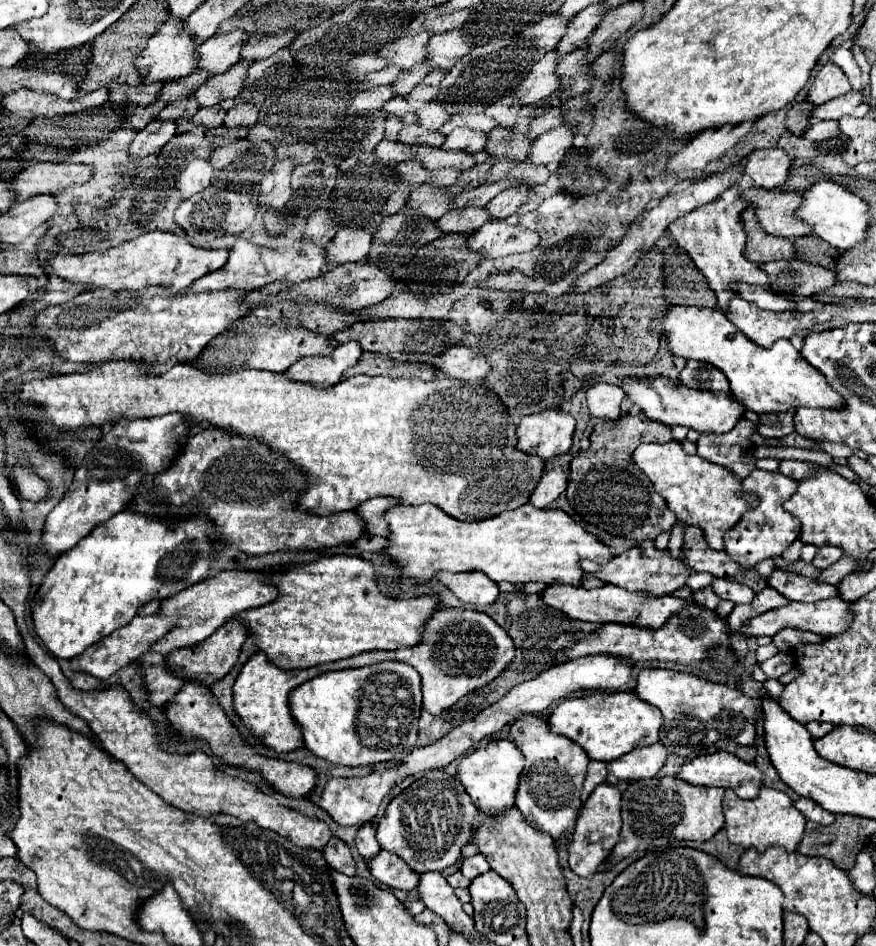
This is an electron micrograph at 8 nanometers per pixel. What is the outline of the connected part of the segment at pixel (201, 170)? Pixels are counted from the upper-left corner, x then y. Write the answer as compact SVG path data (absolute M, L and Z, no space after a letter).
M196 158L192 160L180 174L178 178L178 190L182 194L182 198L190 198L192 194L200 192L202 188L210 186L212 182L212 176L214 176L214 168L210 164L210 160L204 160L204 158Z

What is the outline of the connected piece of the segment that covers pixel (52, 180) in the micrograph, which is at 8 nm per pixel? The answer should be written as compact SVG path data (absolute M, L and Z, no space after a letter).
M38 162L28 166L24 172L20 172L20 176L12 182L12 186L16 188L18 200L26 200L30 196L36 194L56 194L56 190L64 190L68 186L74 184L84 184L92 178L94 174L94 166L88 164L68 164L68 162Z

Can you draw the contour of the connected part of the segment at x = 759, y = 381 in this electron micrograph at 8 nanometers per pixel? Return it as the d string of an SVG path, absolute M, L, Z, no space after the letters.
M672 306L668 314L654 320L650 328L668 338L670 350L676 356L708 362L720 368L730 382L732 396L756 414L786 412L798 406L842 408L844 404L842 396L834 392L826 378L800 356L790 340L778 340L772 344L772 348L760 348L758 344L752 344L740 330L736 330L720 310Z

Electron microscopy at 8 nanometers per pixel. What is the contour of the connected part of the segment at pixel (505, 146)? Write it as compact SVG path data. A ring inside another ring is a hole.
M496 126L488 134L486 152L490 156L496 156L498 160L510 158L510 160L524 160L528 156L528 148L532 146L526 136L520 136L520 132L512 132L512 128L500 128Z

